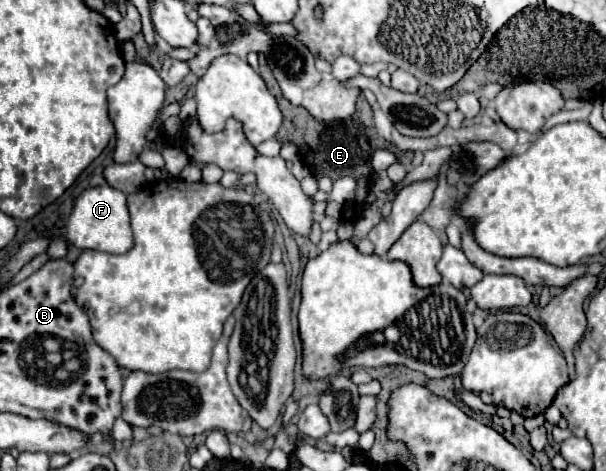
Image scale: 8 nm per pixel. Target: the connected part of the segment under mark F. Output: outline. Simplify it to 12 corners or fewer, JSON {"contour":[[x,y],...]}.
{"contour":[[111,186],[83,190],[67,220],[79,250],[133,246],[127,198]]}

